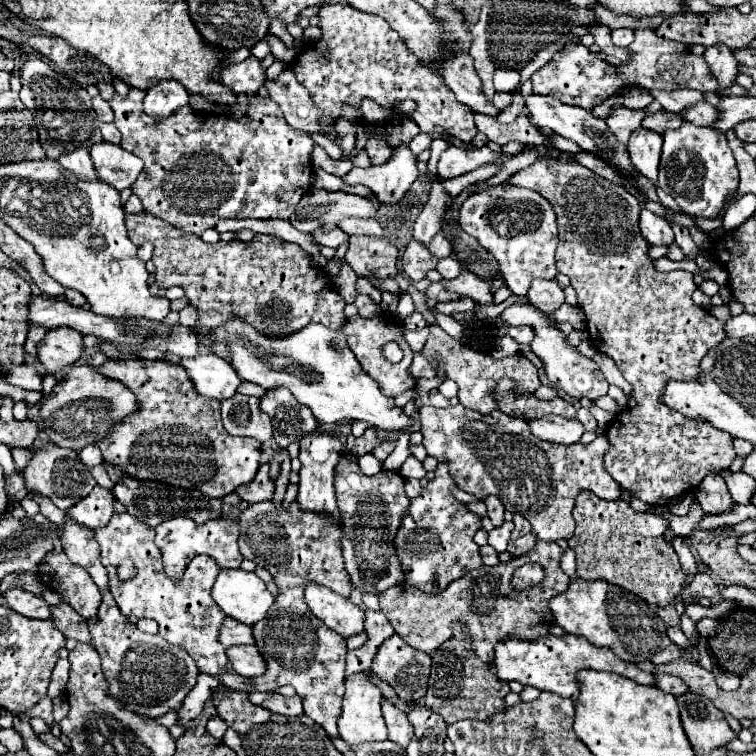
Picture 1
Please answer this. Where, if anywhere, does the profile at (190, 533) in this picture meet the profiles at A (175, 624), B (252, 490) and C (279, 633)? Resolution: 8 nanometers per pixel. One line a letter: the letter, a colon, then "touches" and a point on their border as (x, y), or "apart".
A: touches (186, 566)
B: apart
C: touches (239, 539)

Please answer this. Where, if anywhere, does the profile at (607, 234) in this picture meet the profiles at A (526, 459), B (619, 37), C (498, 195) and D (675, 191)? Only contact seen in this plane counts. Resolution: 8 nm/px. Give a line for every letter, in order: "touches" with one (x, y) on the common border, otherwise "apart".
A: touches (604, 464)
B: apart
C: touches (552, 209)
D: apart

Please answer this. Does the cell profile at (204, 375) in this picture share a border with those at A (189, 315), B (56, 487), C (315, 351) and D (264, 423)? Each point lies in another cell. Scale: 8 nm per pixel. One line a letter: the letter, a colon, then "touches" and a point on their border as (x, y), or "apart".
A: apart
B: apart
C: touches (235, 370)
D: touches (228, 398)

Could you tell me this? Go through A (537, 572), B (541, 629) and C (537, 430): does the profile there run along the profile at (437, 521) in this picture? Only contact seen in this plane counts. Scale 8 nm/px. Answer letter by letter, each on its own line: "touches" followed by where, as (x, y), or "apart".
A: apart
B: touches (446, 586)
C: apart

